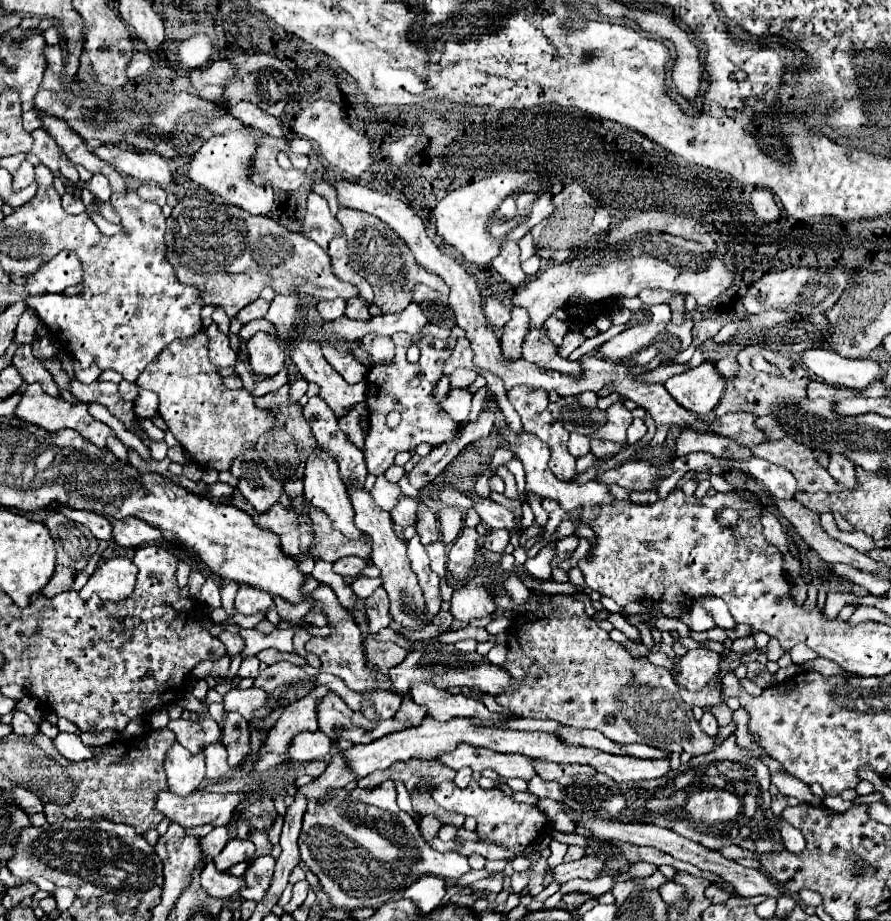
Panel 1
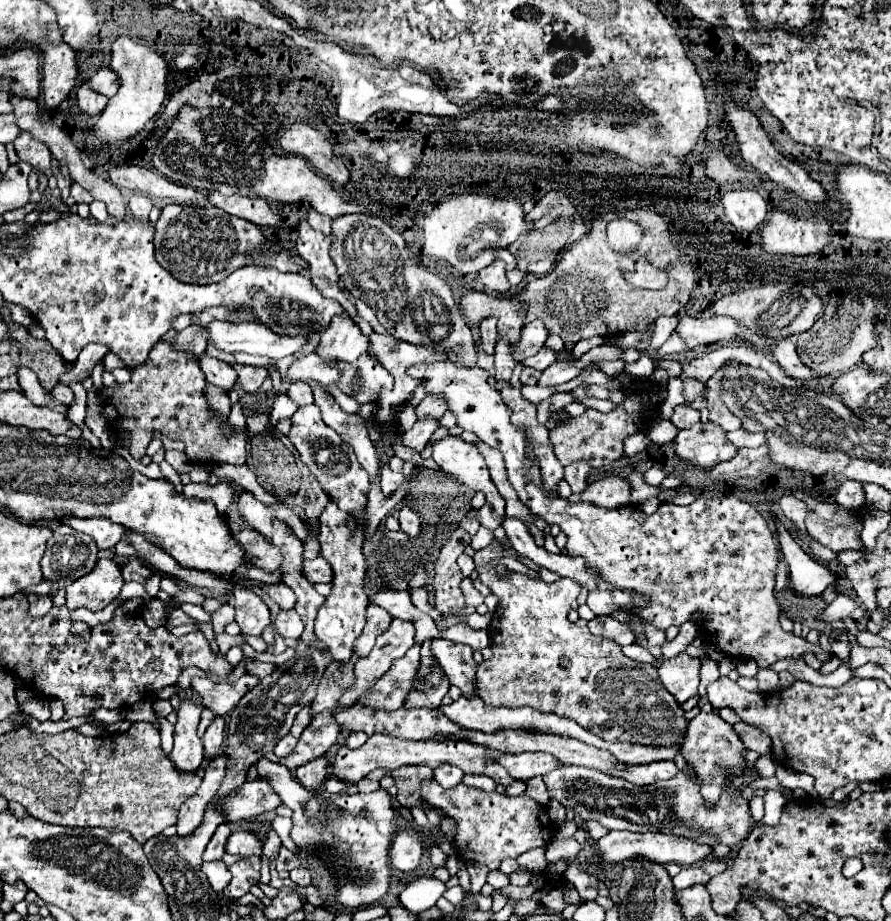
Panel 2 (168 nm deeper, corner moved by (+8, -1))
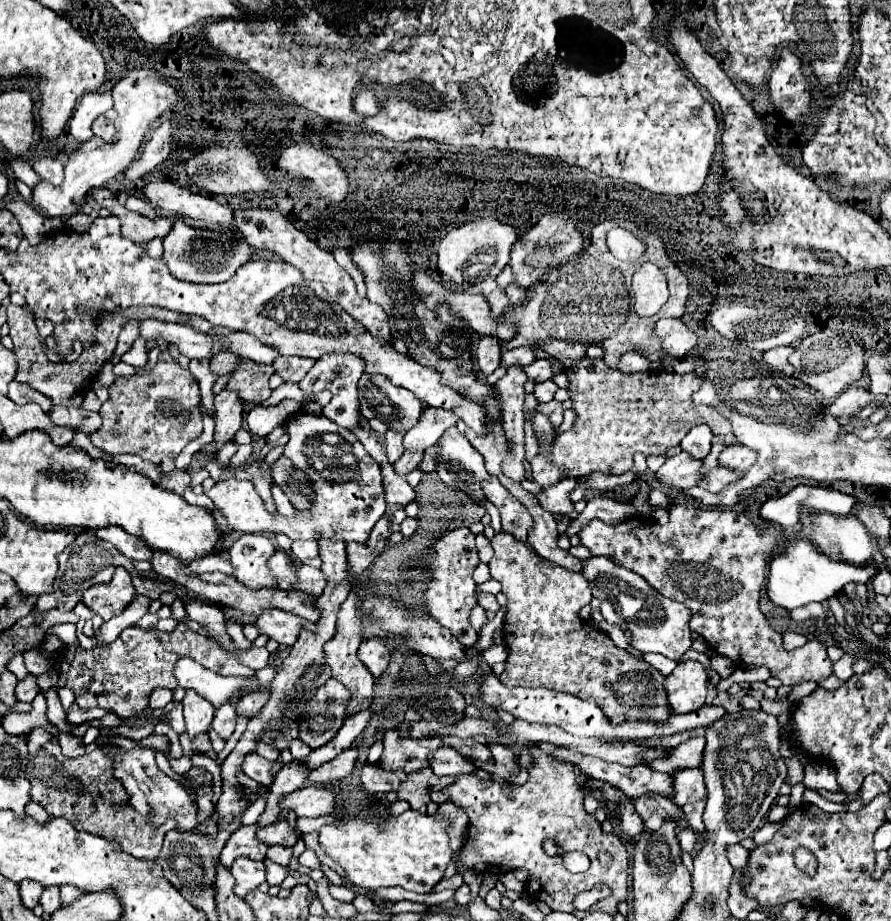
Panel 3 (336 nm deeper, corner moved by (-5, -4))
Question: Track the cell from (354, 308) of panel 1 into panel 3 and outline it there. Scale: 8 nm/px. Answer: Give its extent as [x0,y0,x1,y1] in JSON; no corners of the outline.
[299,354,365,428]

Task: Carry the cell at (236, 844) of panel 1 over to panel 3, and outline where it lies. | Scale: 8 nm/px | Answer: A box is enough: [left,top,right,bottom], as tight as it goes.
[257,820,301,846]

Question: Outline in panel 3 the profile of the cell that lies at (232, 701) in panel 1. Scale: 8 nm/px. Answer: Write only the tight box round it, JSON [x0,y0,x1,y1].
[175,658,249,708]

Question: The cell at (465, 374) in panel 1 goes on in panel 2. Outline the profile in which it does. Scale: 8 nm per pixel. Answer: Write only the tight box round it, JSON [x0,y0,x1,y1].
[416,395,448,419]

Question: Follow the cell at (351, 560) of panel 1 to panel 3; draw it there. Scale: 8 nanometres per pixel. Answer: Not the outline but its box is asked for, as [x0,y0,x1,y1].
[291,566,327,596]

